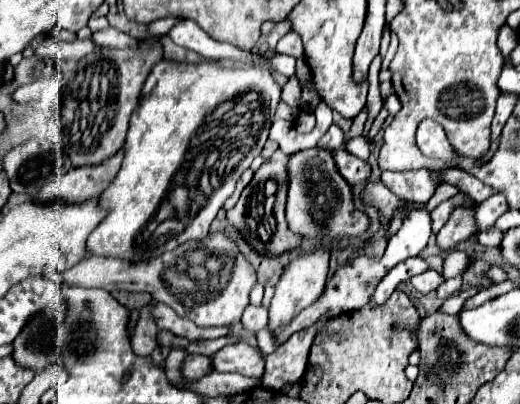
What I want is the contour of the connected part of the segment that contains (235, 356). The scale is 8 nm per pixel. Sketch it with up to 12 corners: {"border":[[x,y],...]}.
{"border":[[244,341],[212,355],[216,371],[264,373],[264,357]]}

